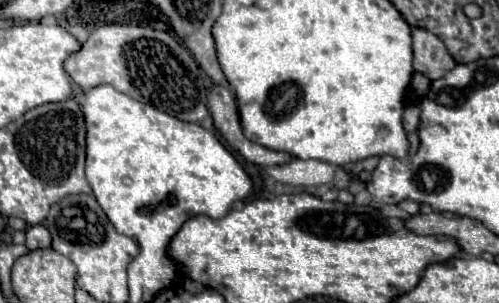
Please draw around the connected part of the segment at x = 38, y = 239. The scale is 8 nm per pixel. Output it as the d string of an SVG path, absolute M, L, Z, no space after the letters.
M42 224L26 228L26 248L28 250L50 248L50 234L48 234L48 230Z

